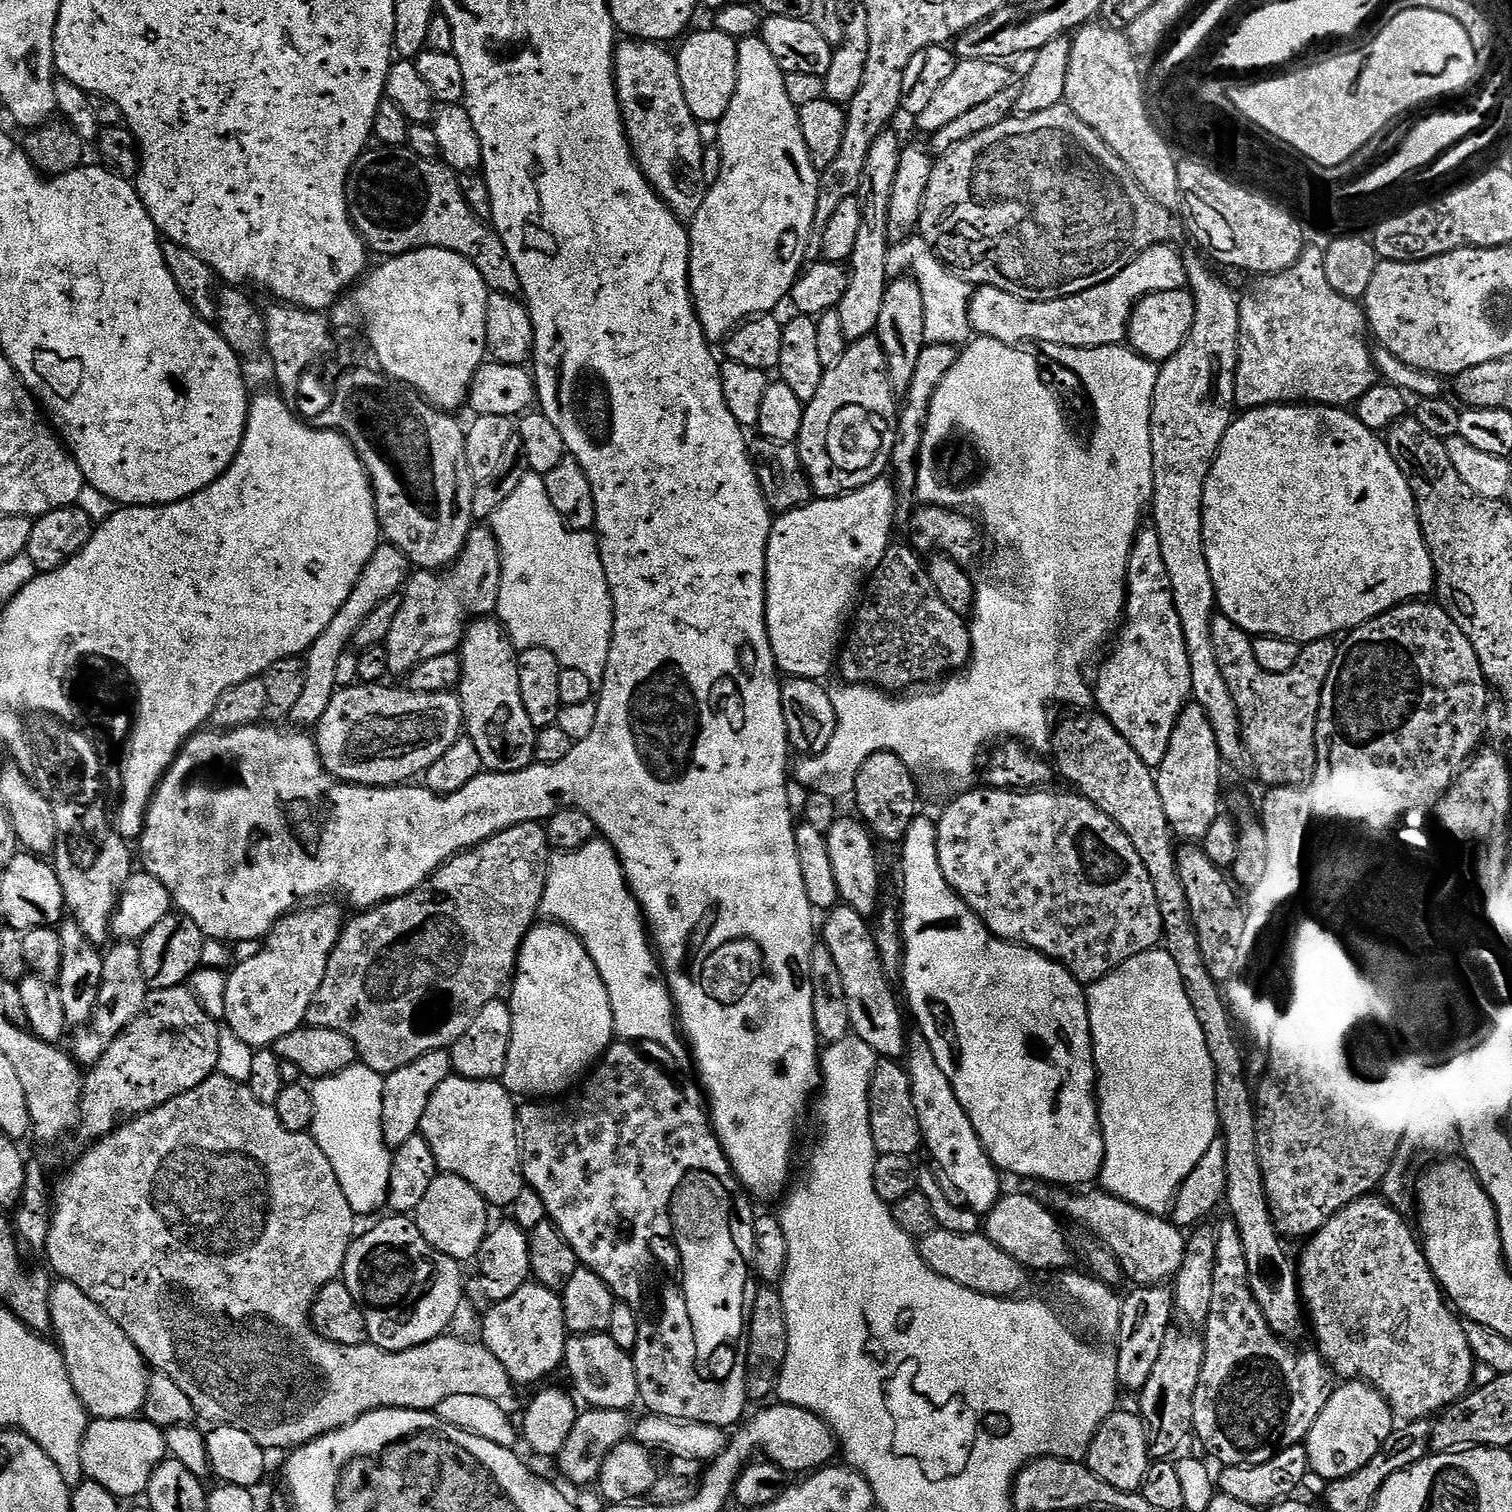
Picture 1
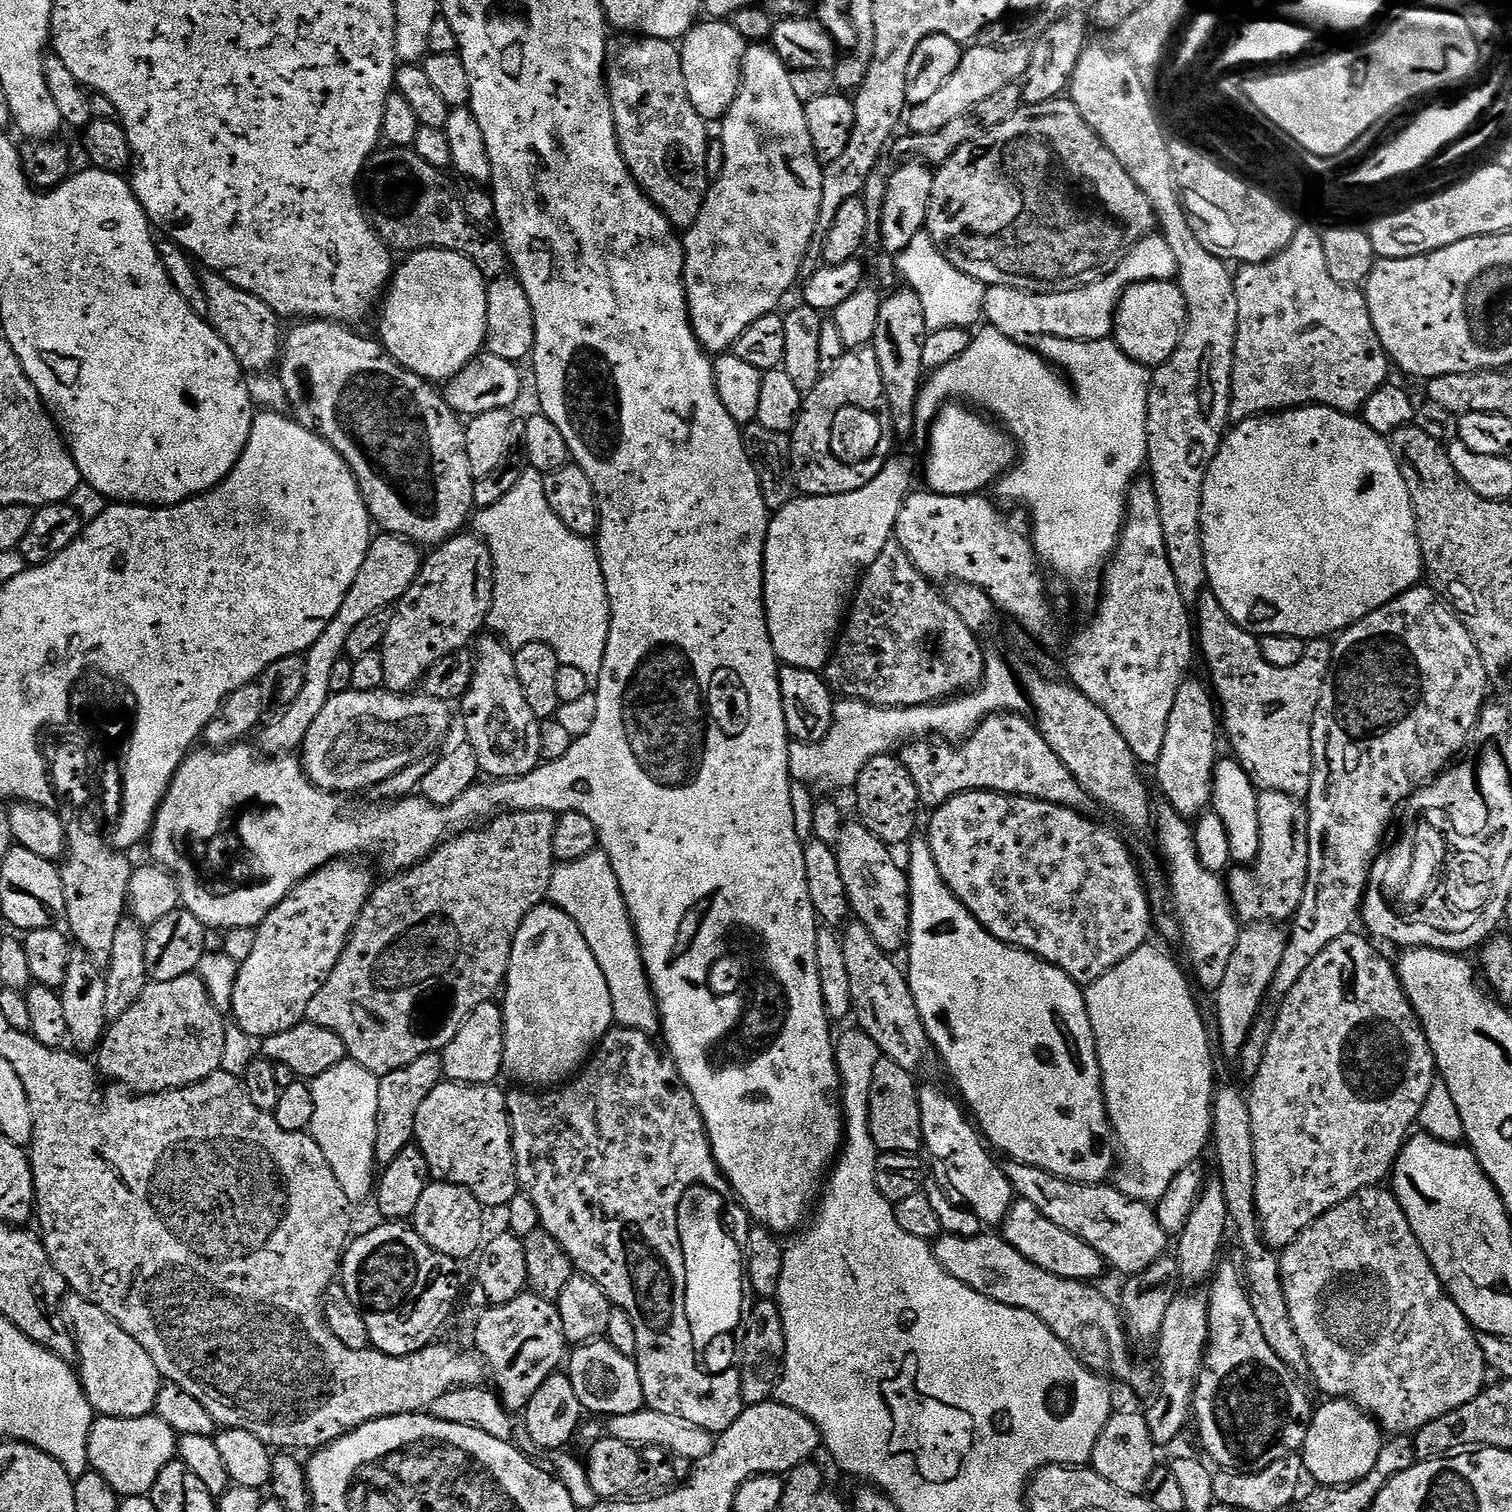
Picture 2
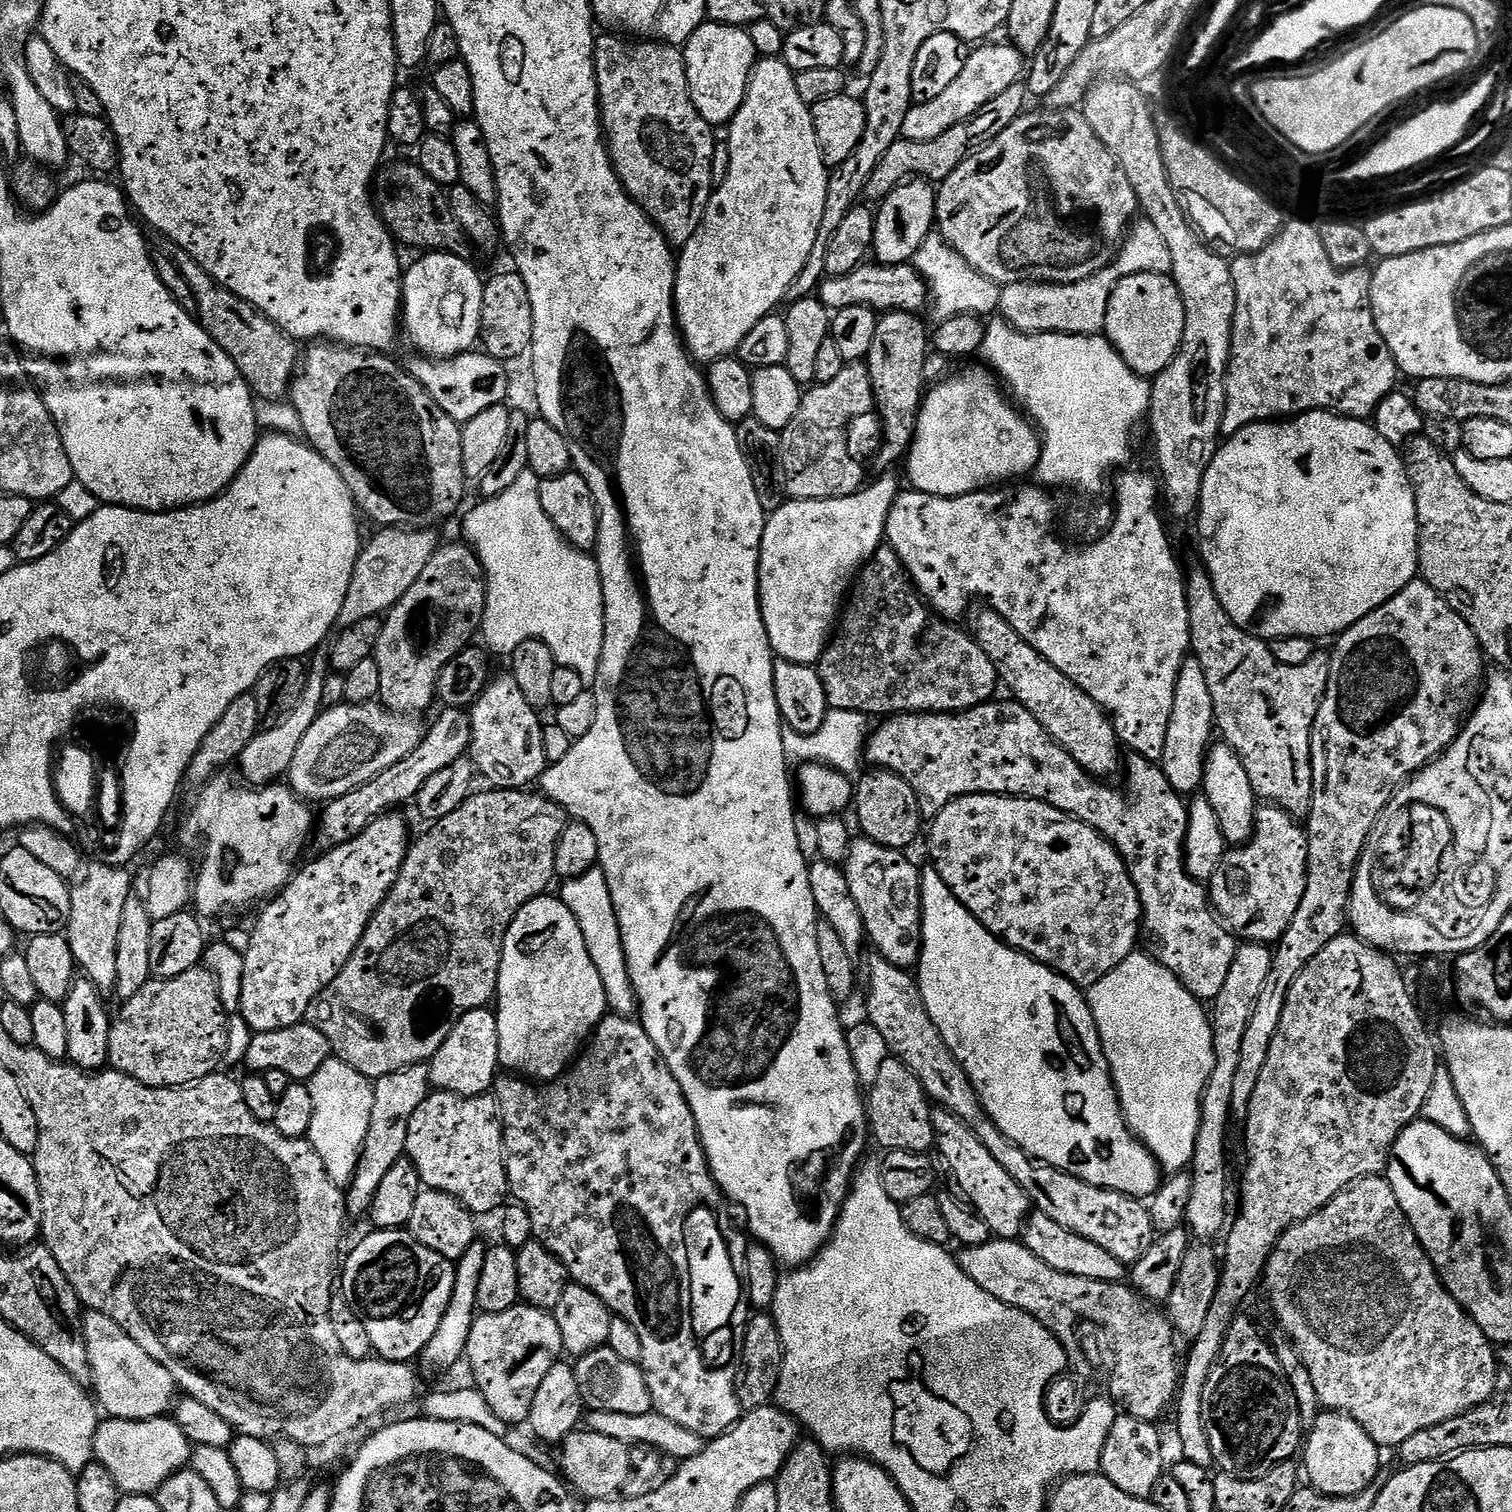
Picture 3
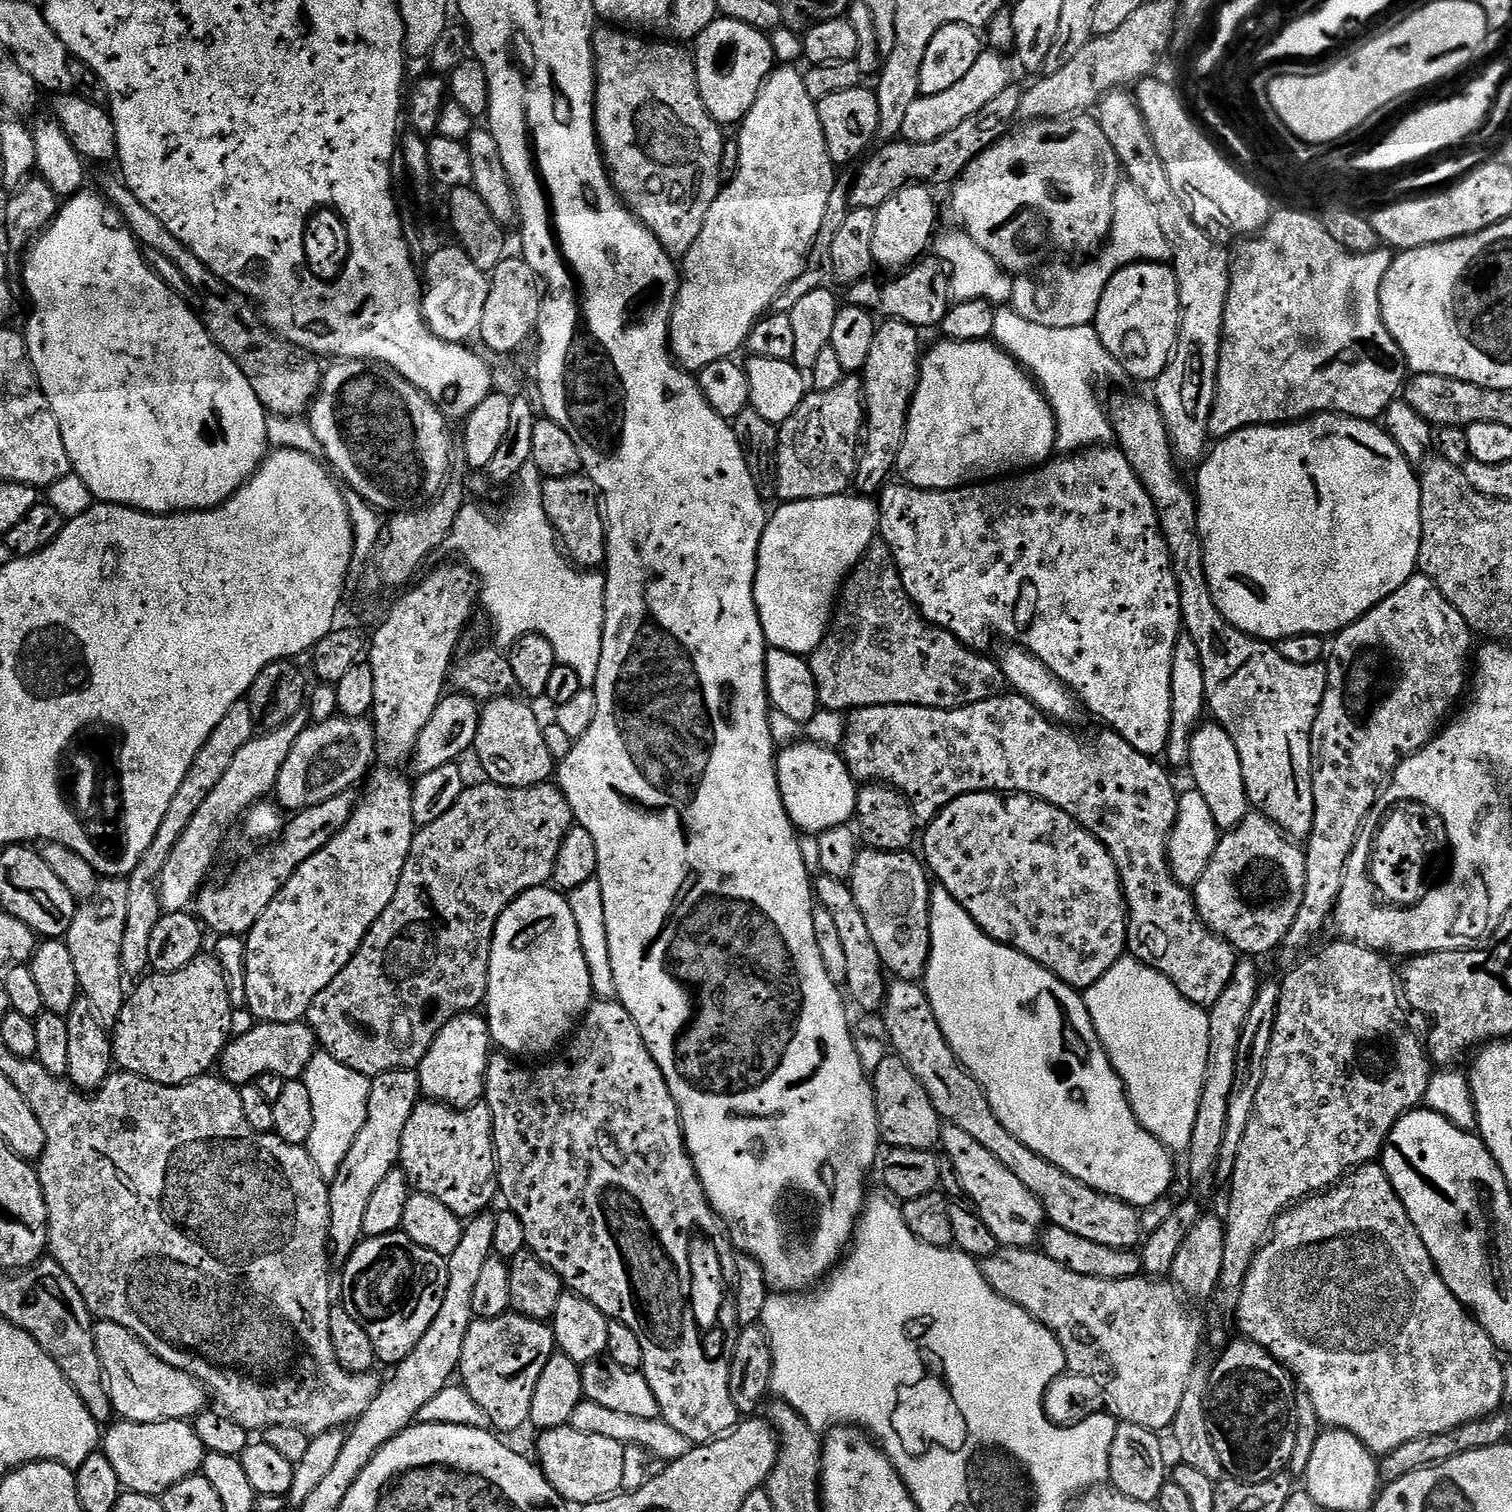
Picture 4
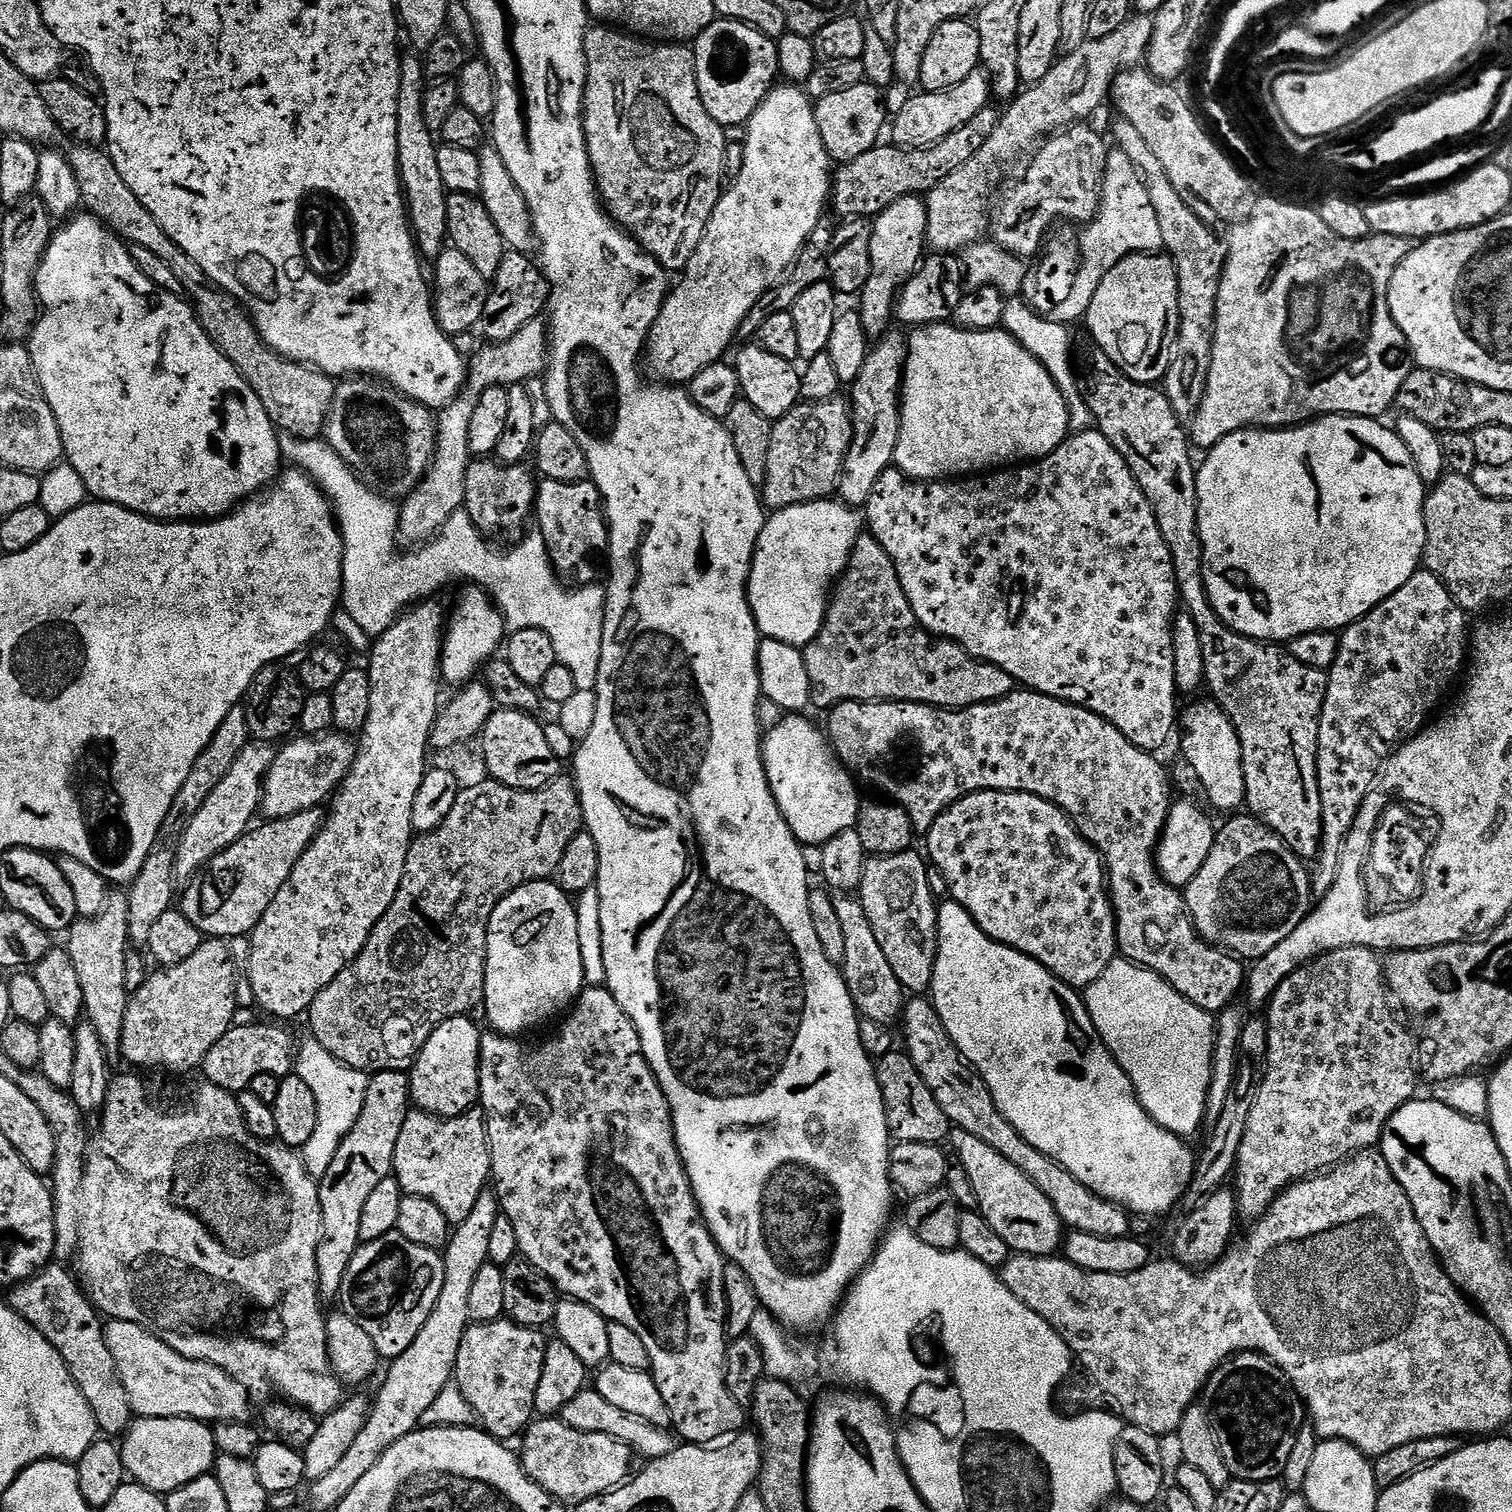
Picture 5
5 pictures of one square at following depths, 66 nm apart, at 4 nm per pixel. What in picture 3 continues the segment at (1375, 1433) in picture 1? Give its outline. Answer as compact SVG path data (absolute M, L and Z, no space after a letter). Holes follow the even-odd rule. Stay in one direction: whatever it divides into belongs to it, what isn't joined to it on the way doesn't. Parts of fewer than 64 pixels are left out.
M1321 1411L1320 1417L1307 1433L1302 1444L1302 1468L1306 1473L1307 1483L1327 1496L1356 1496L1366 1486L1377 1483L1376 1475L1380 1472L1382 1449L1354 1422L1354 1418L1343 1412Z

